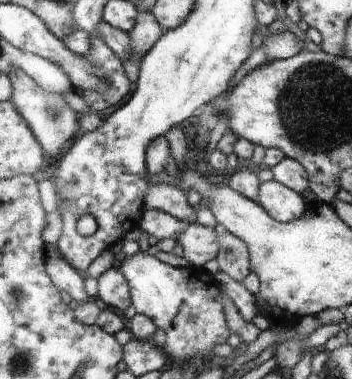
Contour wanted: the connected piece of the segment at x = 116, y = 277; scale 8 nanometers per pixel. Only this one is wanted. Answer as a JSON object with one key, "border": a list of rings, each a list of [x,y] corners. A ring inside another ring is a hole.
{"border":[[[118,268],[107,269],[99,278],[98,292],[96,297],[101,298],[107,306],[117,308],[117,310],[127,310],[131,306],[129,294],[129,281],[123,276],[123,273]]]}

